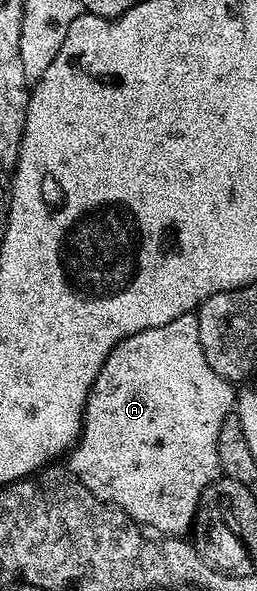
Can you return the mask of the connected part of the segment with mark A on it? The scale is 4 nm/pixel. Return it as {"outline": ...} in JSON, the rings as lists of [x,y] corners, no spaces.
{"outline":[[[186,312],[181,314],[177,318],[173,318],[169,322],[165,322],[165,326],[157,326],[156,328],[150,328],[149,330],[141,330],[137,334],[133,334],[129,338],[125,338],[119,343],[115,349],[109,354],[109,358],[105,358],[105,366],[101,366],[101,370],[97,374],[97,378],[93,382],[91,387],[91,393],[87,399],[87,407],[83,409],[83,431],[79,434],[79,441],[76,442],[75,447],[71,449],[69,453],[69,470],[75,475],[79,481],[84,484],[90,492],[98,498],[98,500],[104,500],[107,504],[113,504],[115,507],[120,508],[125,515],[130,516],[136,524],[143,525],[144,529],[154,530],[156,533],[162,534],[167,538],[179,538],[184,534],[192,531],[195,514],[199,510],[199,500],[203,496],[203,492],[208,486],[211,485],[214,480],[220,475],[219,471],[219,459],[217,458],[217,434],[221,434],[221,422],[225,422],[225,418],[232,415],[233,409],[237,404],[237,392],[233,387],[232,381],[221,379],[218,374],[213,370],[213,366],[209,366],[209,362],[205,358],[205,350],[201,350],[201,334],[199,333],[199,317],[195,312]]]}

